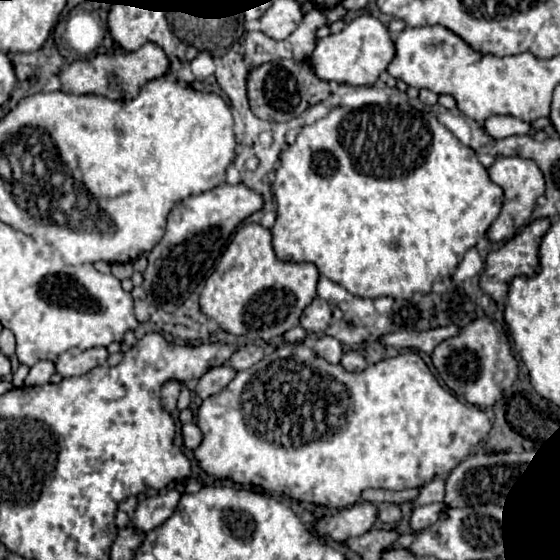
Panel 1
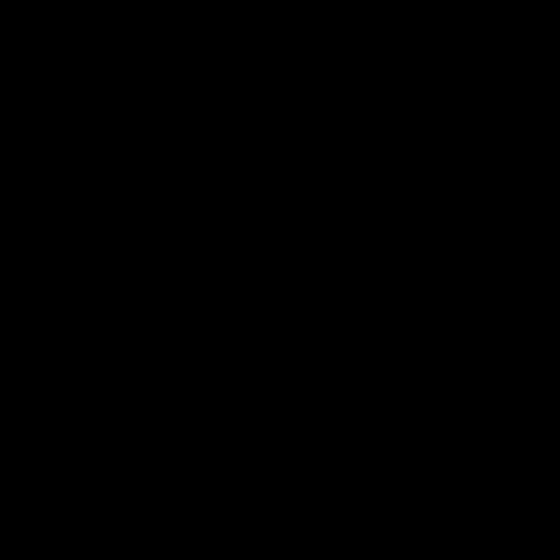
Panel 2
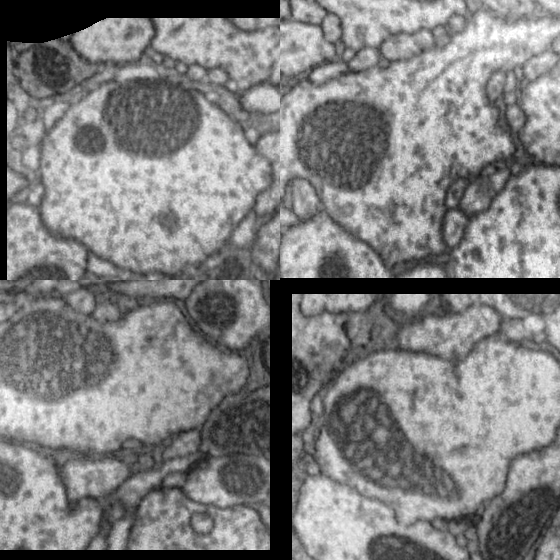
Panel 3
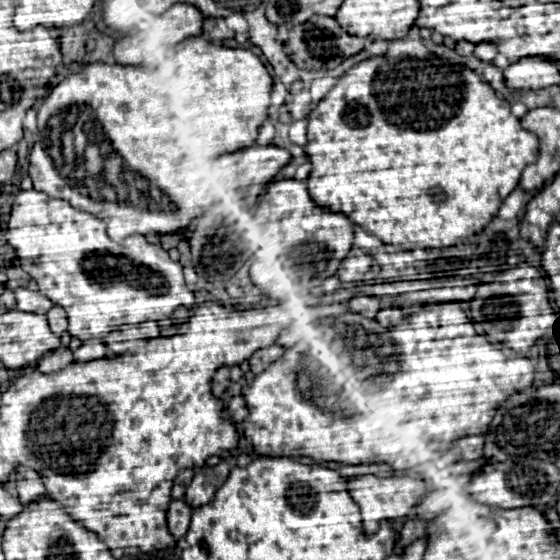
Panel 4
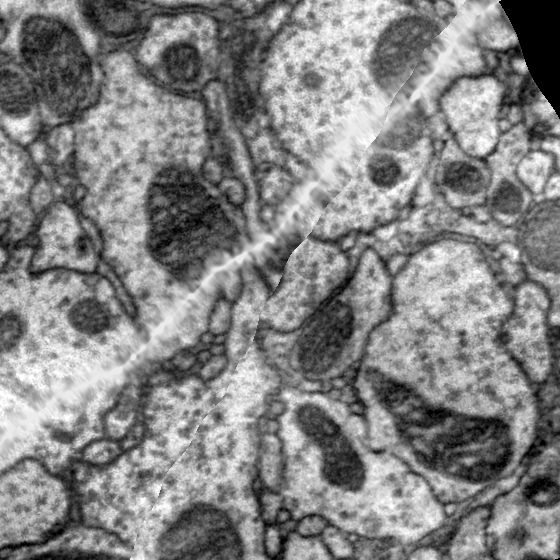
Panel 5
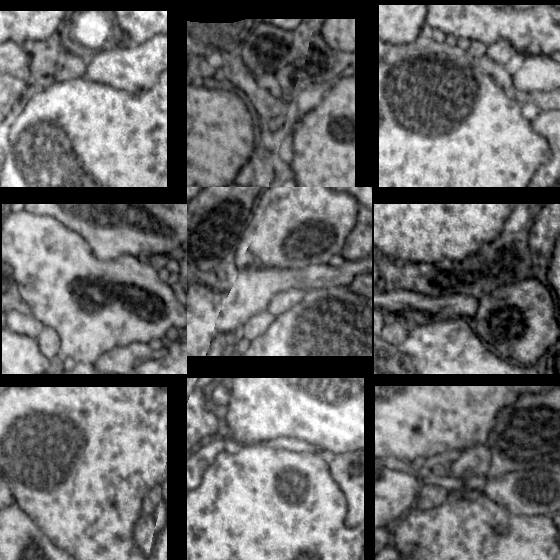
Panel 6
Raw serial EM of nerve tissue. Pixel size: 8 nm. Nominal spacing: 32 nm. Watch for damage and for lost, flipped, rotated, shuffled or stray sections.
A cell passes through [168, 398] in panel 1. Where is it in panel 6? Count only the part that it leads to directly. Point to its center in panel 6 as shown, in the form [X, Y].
[215, 350]

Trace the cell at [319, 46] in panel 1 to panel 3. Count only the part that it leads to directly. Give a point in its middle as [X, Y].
[119, 35]

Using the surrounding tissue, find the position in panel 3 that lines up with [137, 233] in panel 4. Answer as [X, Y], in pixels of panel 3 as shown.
[424, 519]

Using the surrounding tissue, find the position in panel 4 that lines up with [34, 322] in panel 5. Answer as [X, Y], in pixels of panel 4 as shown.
[316, 554]

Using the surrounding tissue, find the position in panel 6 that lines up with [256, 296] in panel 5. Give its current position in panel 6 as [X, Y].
[267, 281]

